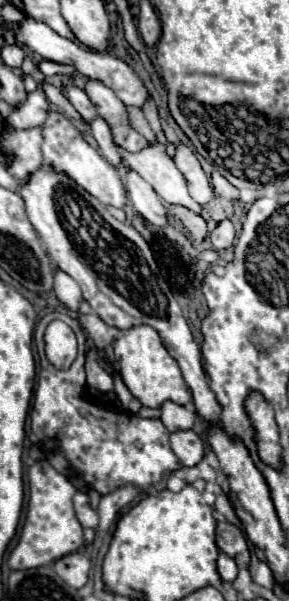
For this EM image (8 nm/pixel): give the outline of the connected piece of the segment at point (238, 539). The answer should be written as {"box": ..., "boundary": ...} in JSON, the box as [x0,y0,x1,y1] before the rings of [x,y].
{"box":[216,522,250,568],"boundary":[[[220,522],[216,528],[216,544],[222,552],[232,556],[240,568],[250,564],[250,550],[248,550],[246,538],[238,526]]]}

